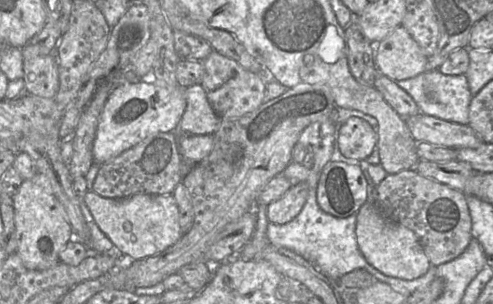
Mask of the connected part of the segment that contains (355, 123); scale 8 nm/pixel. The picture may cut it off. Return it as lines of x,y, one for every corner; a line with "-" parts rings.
349,117
336,130
338,150
347,162
364,161
375,149
377,141
377,131
358,117

